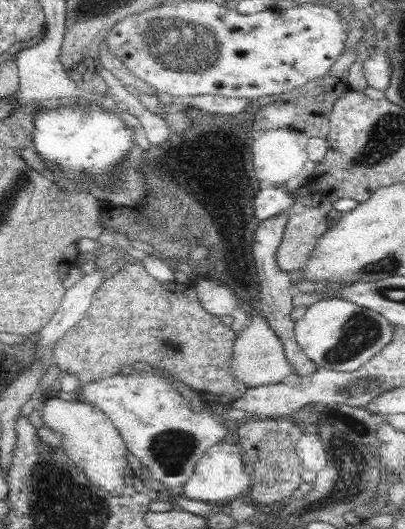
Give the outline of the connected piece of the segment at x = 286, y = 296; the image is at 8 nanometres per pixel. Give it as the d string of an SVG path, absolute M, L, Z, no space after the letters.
M288 213L278 214L276 217L261 222L256 228L252 242L253 258L259 277L259 294L257 295L257 307L260 309L262 316L268 320L270 327L282 339L282 346L286 351L286 358L291 363L294 373L298 376L311 376L317 369L317 365L304 354L302 347L295 339L295 323L290 319L293 310L293 288L288 273L280 270L276 252L281 244L284 225Z

